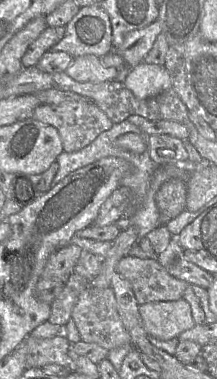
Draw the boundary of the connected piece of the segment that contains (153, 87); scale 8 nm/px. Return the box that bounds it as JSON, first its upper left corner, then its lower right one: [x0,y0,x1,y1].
[123,62,172,99]

